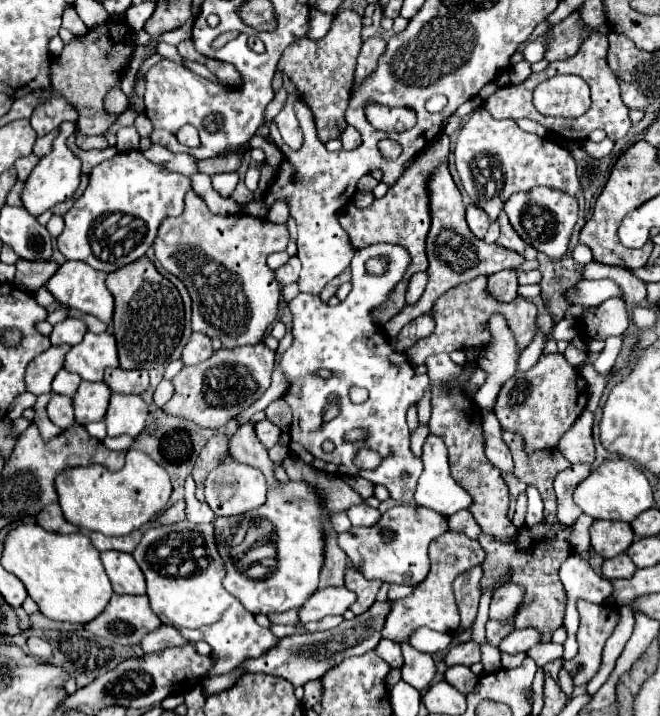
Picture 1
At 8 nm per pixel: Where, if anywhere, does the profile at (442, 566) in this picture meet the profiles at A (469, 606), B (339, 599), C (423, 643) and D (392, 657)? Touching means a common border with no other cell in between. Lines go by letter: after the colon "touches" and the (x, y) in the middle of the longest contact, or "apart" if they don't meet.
A: touches (454, 592)
B: apart
C: touches (429, 628)
D: touches (392, 640)

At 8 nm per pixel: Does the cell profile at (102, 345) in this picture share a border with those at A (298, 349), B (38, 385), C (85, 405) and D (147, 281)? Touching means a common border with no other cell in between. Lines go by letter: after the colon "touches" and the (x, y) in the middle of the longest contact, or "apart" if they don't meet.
A: apart
B: touches (65, 356)
C: touches (92, 381)
D: touches (116, 346)

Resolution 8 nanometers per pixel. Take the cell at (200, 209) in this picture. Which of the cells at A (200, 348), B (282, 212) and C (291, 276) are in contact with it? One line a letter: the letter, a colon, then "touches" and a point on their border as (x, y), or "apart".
A: touches (204, 333)
B: touches (275, 222)
C: touches (276, 280)

